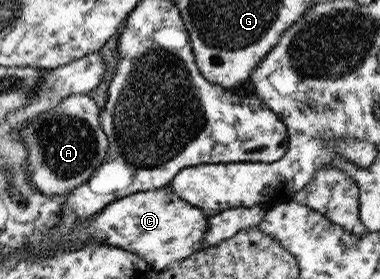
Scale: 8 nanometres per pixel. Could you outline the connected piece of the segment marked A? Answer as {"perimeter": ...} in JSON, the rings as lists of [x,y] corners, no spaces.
{"perimeter":[[[72,94],[56,107],[27,121],[16,131],[28,146],[27,172],[32,183],[49,196],[70,193],[90,179],[93,171],[106,157],[109,143],[99,122],[100,107],[86,94]]]}

